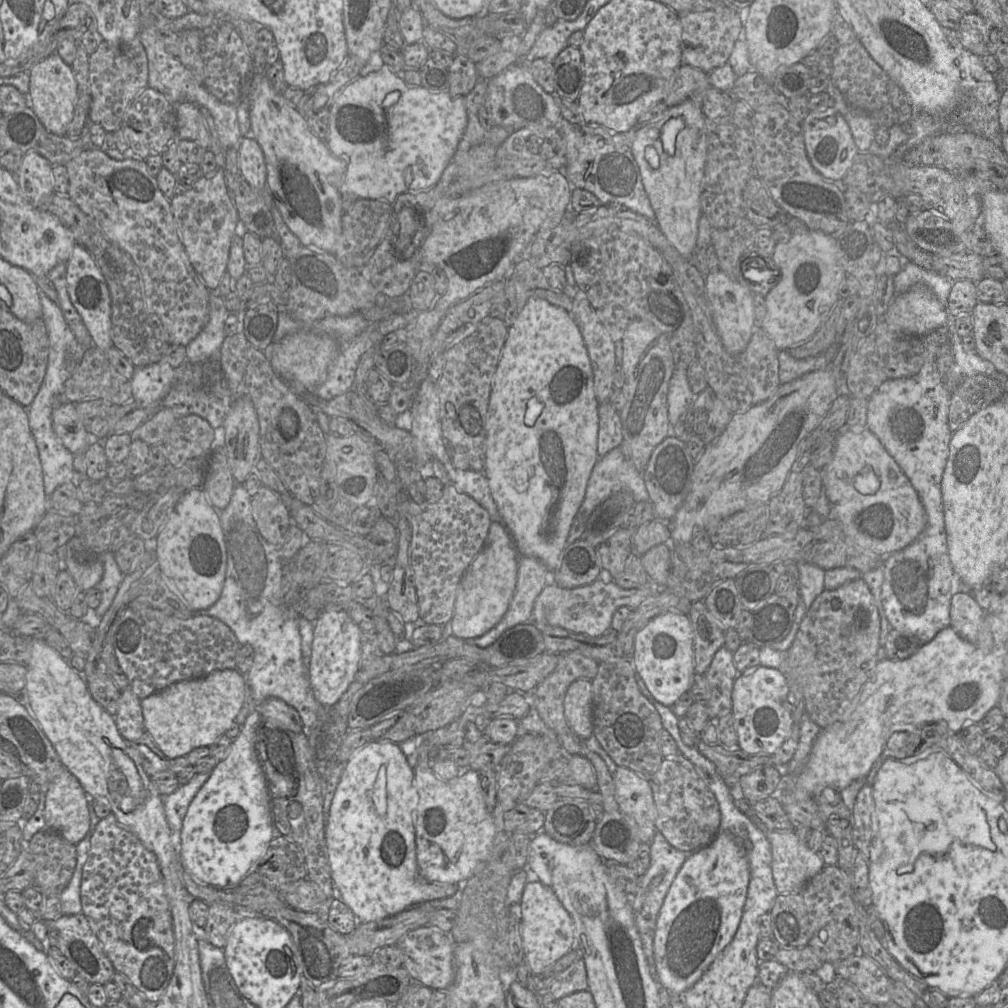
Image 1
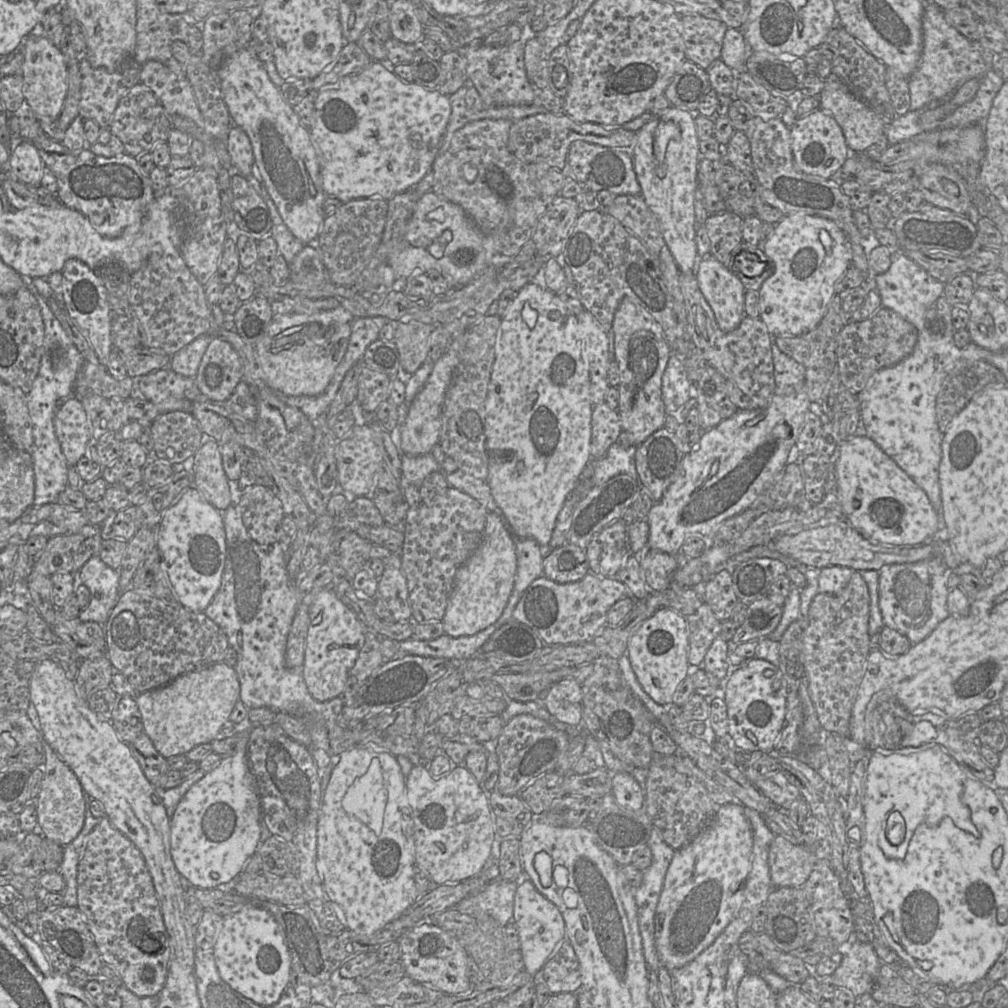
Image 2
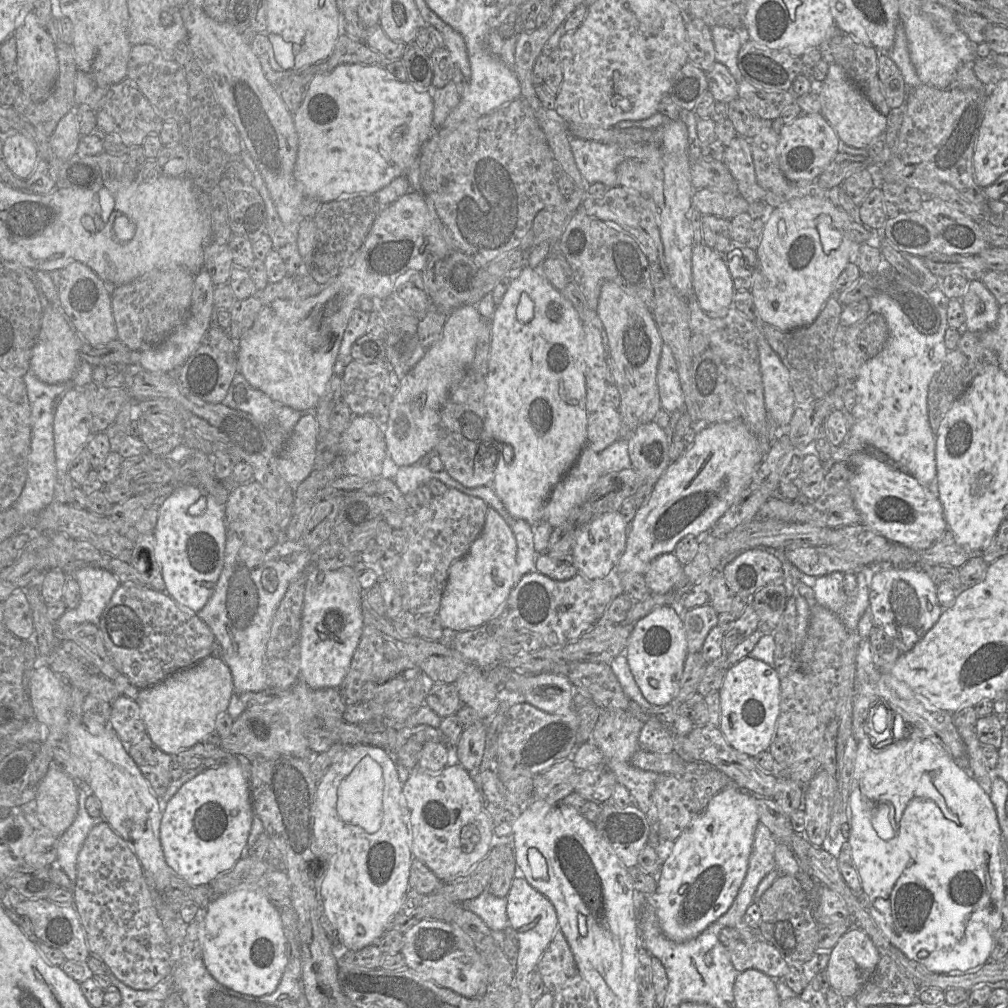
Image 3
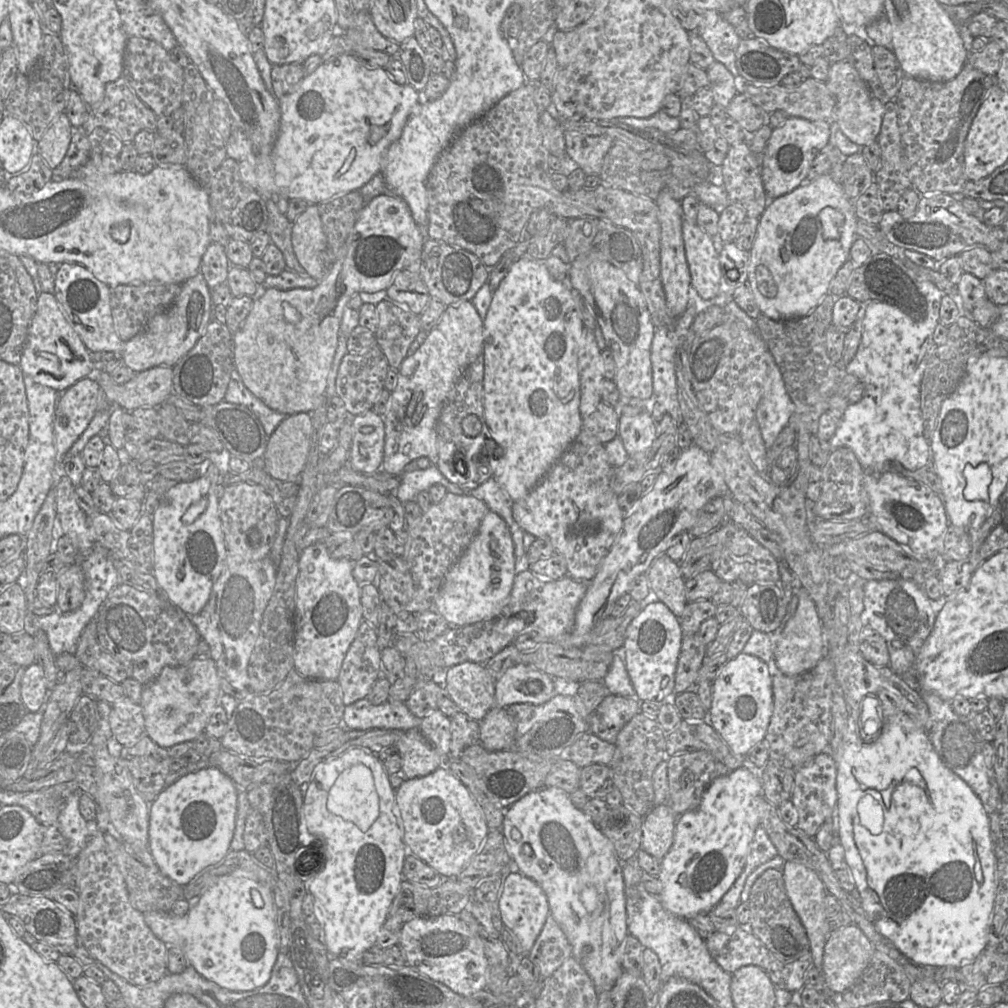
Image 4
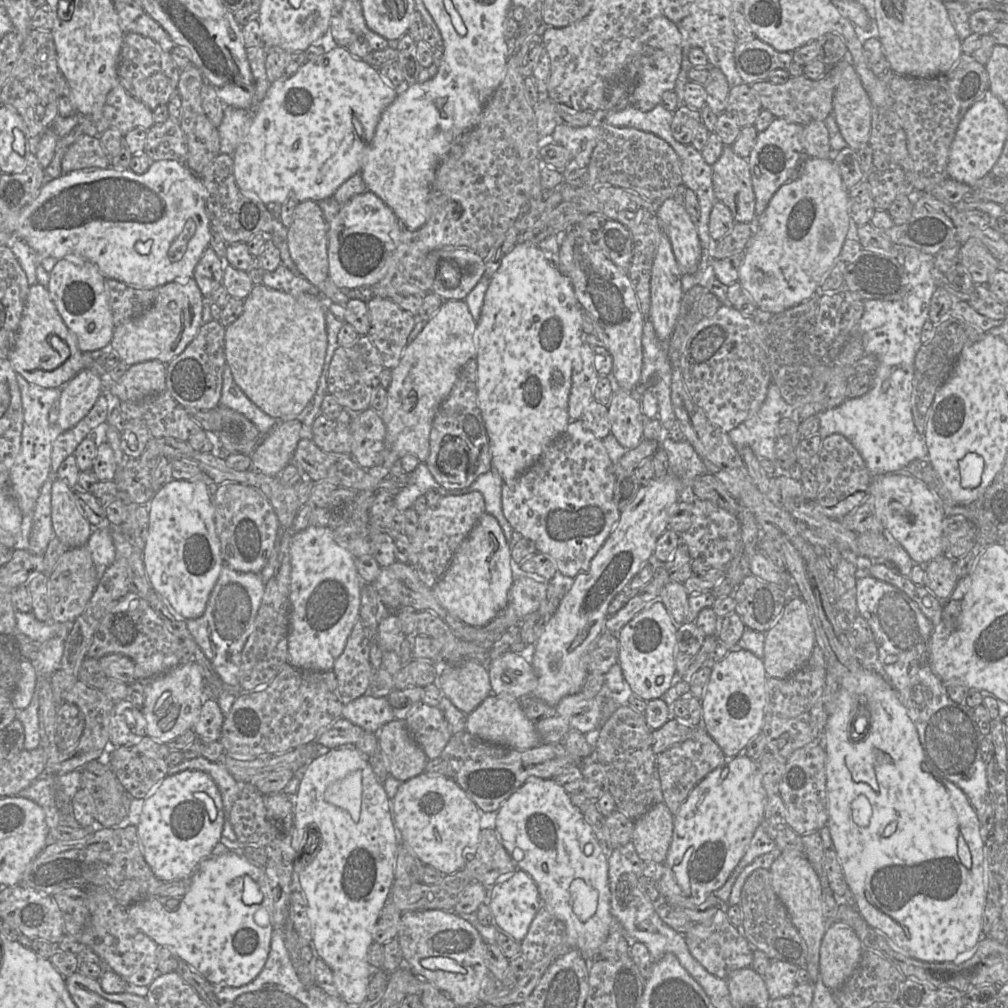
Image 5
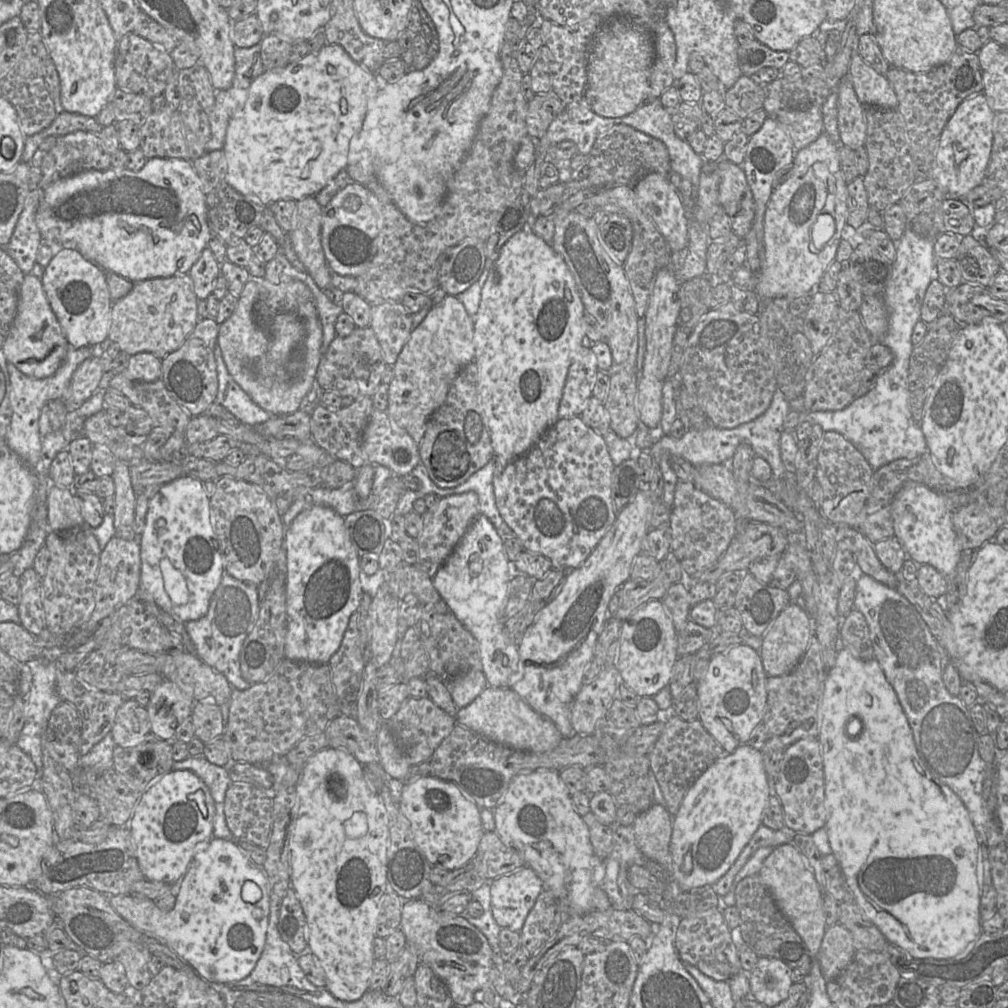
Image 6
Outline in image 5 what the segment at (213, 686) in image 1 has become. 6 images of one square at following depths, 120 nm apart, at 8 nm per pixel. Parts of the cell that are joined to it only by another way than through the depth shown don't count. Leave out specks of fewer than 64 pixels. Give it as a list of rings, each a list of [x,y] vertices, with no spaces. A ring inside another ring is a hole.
[[[195,662],[177,667],[145,682],[145,701],[142,712],[146,720],[146,734],[161,743],[169,743],[193,726],[206,699],[206,682],[200,666]]]

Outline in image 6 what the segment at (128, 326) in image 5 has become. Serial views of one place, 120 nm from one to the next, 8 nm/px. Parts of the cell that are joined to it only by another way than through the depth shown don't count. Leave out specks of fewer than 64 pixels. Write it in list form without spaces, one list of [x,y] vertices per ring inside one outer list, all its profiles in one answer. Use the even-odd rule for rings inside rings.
[[[188,274],[134,282],[131,291],[112,304],[108,338],[129,356],[149,352],[162,360],[179,349],[195,328],[197,300]]]

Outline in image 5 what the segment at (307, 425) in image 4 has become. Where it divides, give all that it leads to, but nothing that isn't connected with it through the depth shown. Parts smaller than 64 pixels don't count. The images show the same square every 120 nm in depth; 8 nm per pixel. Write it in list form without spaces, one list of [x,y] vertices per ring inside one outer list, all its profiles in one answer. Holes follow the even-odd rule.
[[[298,419],[277,424],[260,444],[256,446],[251,458],[251,469],[267,476],[278,477],[282,470],[293,462],[294,452],[300,437],[302,423]]]

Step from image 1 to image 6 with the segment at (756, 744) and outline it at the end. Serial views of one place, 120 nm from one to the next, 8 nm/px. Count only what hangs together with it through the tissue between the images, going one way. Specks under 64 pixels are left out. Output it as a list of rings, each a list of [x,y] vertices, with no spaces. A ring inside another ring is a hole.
[[[739,644],[711,657],[705,676],[696,686],[698,719],[725,752],[734,752],[737,747],[747,743],[753,730],[762,723],[768,696],[765,682],[767,676],[761,655],[749,646]]]

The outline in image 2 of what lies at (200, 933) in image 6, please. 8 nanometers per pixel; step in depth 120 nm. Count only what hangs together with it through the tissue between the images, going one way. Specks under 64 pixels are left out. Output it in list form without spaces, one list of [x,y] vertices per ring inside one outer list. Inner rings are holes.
[[[245,906],[224,916],[212,952],[221,978],[261,1006],[277,1003],[289,985],[292,960],[282,928],[269,911],[259,906]]]

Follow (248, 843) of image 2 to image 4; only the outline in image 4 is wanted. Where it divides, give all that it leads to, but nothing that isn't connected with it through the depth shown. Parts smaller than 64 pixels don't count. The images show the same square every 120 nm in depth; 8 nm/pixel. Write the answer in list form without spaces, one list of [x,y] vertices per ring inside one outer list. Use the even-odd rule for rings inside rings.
[[[216,766],[167,785],[149,805],[148,848],[161,872],[181,886],[230,851],[237,813],[237,786]]]

